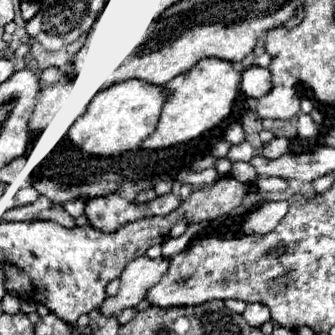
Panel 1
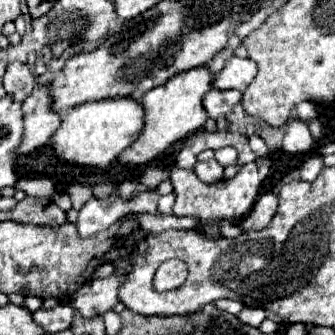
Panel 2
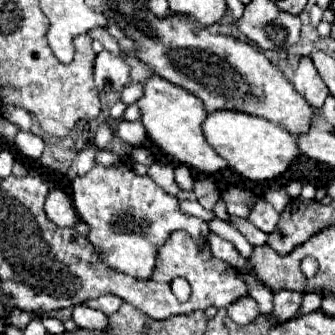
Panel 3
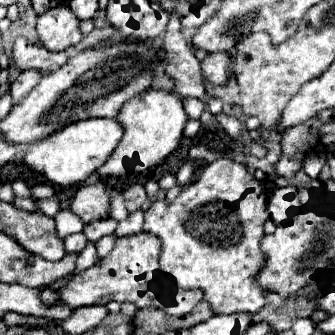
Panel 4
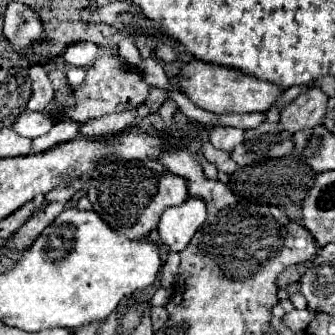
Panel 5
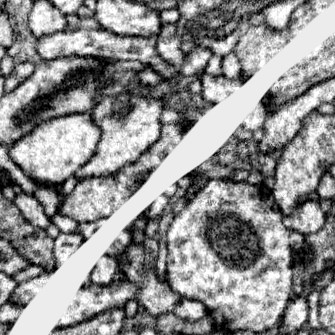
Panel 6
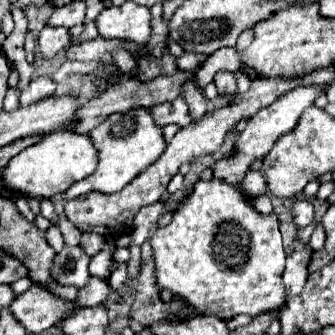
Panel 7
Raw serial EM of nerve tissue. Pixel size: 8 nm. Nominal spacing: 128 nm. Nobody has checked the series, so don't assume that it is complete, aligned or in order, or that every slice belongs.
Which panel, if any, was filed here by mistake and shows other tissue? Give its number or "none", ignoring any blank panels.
5

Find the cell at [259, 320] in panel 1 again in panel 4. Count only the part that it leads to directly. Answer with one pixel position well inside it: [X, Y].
[220, 333]

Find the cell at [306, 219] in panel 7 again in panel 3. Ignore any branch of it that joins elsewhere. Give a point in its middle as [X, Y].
[58, 209]

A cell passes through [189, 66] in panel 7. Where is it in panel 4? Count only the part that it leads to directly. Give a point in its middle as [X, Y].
[216, 69]

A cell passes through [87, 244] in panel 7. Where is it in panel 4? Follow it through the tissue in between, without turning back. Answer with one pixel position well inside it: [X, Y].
[50, 207]

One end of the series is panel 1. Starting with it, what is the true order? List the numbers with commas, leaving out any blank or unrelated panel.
1, 2, 3, 4, 6, 7

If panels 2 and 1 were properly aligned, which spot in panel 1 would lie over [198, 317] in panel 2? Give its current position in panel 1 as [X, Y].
[205, 321]

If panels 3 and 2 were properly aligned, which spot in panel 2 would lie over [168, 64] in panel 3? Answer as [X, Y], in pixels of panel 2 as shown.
[166, 64]

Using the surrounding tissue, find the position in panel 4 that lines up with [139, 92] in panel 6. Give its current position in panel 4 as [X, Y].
[150, 102]

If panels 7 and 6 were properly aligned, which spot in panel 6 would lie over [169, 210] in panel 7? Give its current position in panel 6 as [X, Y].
[173, 214]

